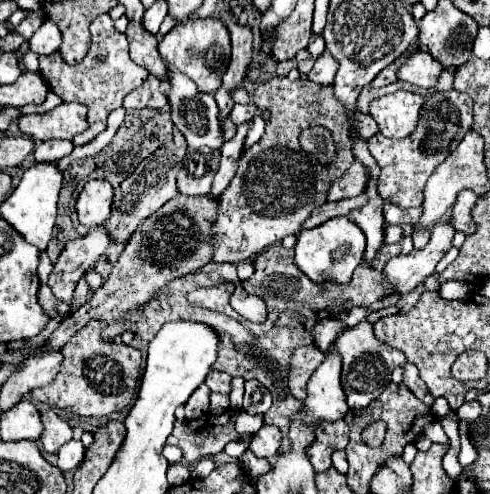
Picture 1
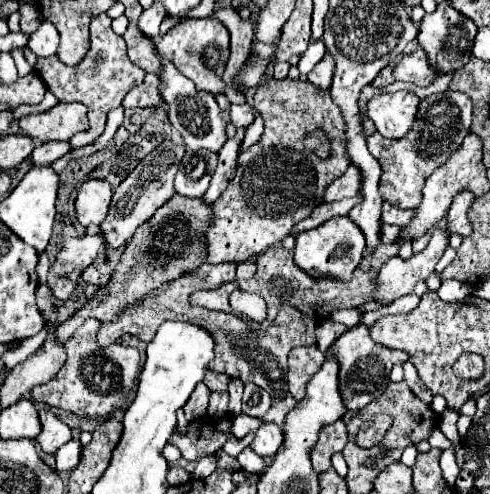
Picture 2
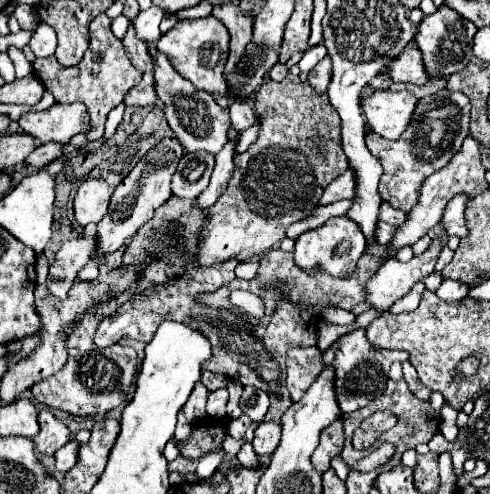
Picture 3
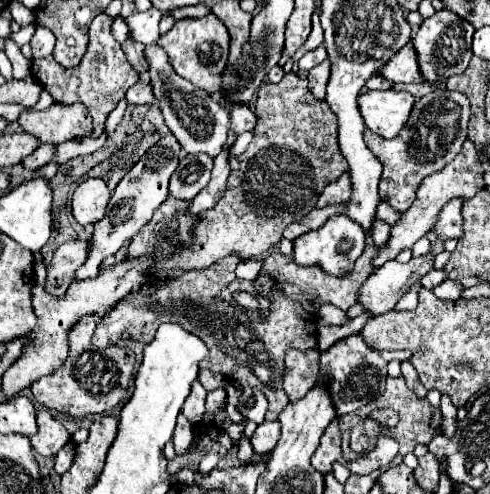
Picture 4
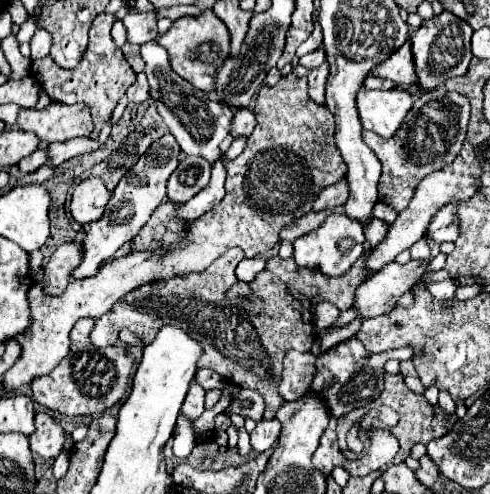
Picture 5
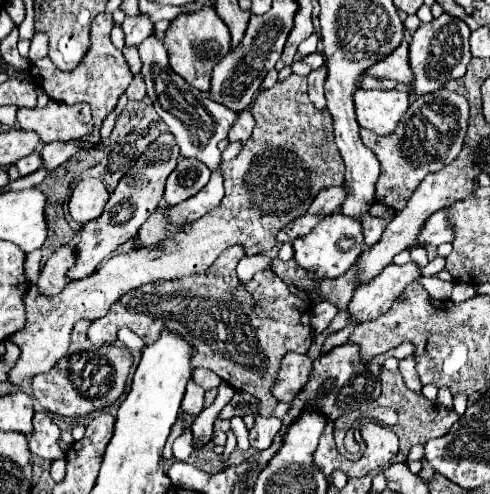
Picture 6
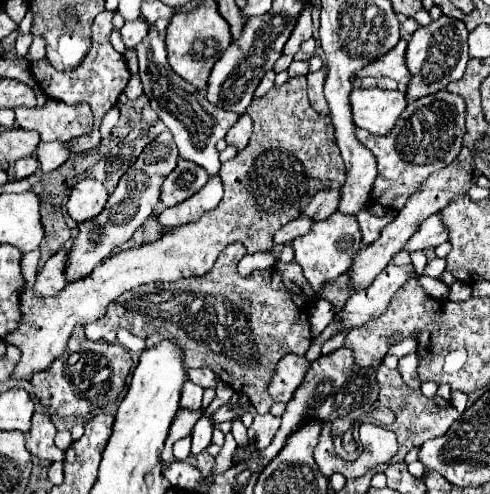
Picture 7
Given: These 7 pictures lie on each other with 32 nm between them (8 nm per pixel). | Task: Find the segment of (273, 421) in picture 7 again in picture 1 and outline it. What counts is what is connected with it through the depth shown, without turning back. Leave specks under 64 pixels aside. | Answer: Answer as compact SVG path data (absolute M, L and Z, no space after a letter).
M262 426L252 442L250 442L250 450L254 452L254 456L258 458L274 458L278 454L278 446L280 446L280 440L282 440L282 432L278 428L272 428L272 426Z

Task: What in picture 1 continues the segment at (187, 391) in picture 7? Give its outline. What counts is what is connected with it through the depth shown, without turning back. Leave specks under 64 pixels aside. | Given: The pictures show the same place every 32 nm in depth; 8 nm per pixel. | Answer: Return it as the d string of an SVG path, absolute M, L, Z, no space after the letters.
M200 384L200 388L196 388L186 402L186 418L190 420L190 418L204 416L210 406L208 398L210 398L210 390L206 388L206 384Z

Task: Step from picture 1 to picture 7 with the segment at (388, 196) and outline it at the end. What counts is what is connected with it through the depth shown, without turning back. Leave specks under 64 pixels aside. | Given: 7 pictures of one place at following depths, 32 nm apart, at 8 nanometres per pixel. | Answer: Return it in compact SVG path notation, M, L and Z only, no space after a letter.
M448 90L408 102L404 116L388 136L376 136L368 130L358 130L358 140L372 150L378 160L378 178L372 186L372 200L384 208L402 210L406 200L424 184L424 180L440 168L454 162L460 154L466 134L466 102L462 96Z

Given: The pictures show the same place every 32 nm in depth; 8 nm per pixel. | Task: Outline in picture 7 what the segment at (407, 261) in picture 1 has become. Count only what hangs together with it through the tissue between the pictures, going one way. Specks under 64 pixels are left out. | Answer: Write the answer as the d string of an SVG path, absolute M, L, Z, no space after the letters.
M388 264L368 288L352 292L344 310L336 312L342 318L344 328L346 330L356 328L364 322L374 320L380 314L384 314L390 300L394 298L394 294L412 278L416 278L412 264L406 264L406 266Z

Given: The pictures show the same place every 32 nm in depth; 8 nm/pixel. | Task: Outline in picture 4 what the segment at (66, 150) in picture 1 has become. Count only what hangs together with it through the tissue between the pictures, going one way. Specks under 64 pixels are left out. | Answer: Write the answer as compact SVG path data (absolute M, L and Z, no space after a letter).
M40 144L30 156L26 156L22 160L22 164L24 164L24 168L38 170L44 164L48 164L50 160L54 160L54 156L56 156L56 144Z

